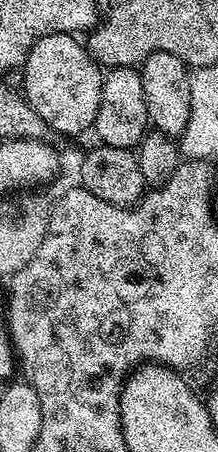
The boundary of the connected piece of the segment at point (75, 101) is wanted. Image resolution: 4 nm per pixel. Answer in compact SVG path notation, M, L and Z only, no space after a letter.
M53 33L34 42L30 54L24 58L26 89L29 105L44 119L51 130L58 133L82 133L93 126L102 94L103 70L77 36Z

